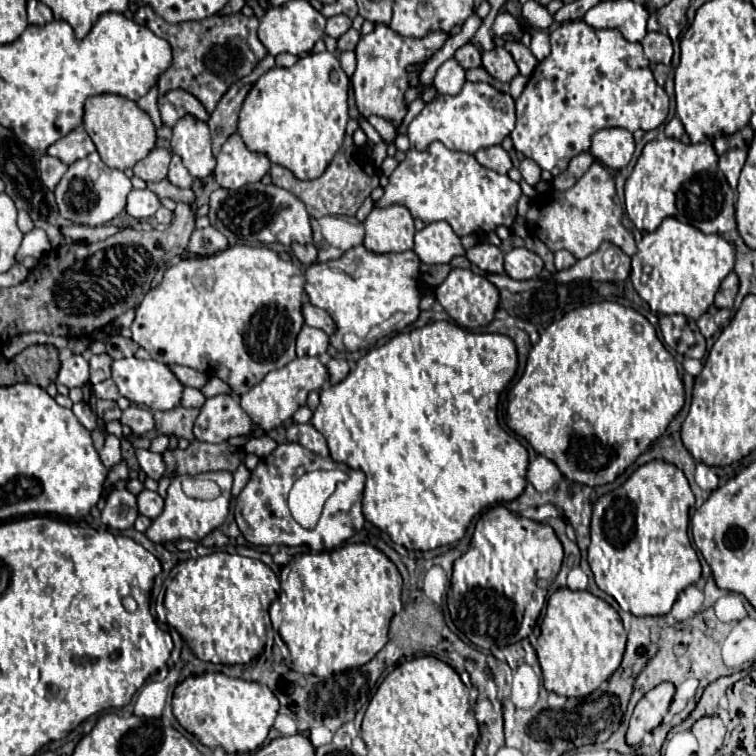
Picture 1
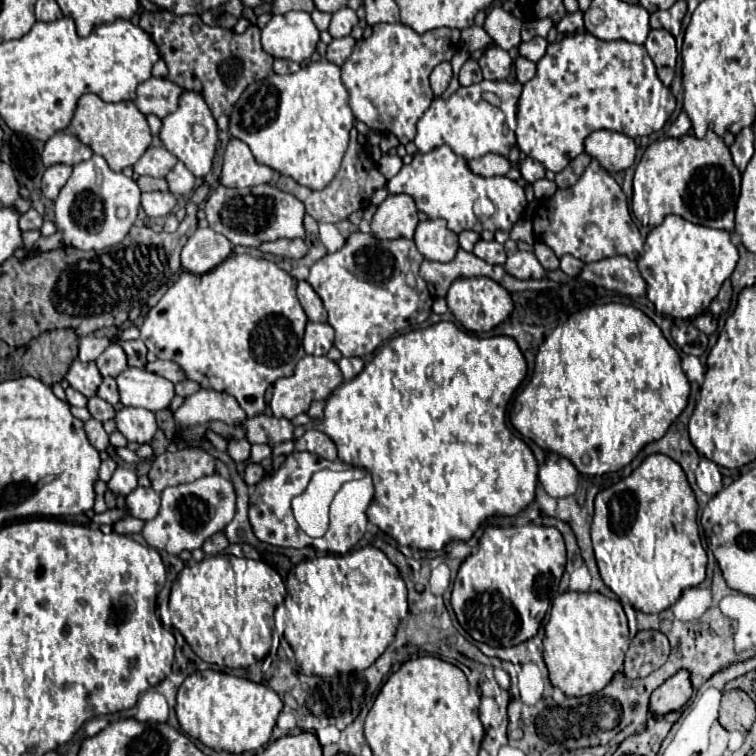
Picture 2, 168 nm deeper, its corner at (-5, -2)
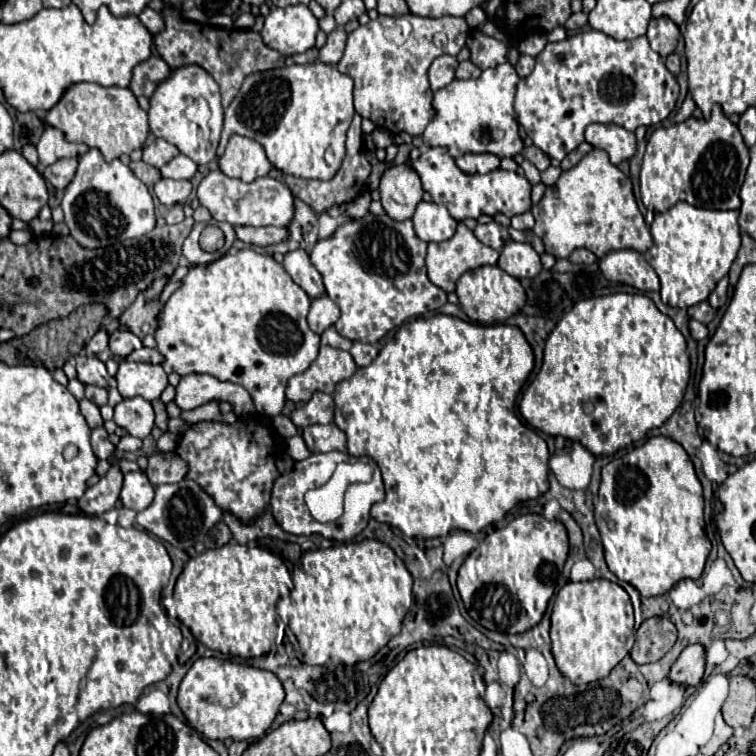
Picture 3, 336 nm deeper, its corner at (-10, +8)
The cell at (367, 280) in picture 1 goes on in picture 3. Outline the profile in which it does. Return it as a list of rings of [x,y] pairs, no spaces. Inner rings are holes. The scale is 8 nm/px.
[[[366,213],[362,219],[338,227],[332,237],[320,239],[310,253],[310,261],[322,275],[328,297],[342,311],[340,319],[334,325],[336,331],[350,341],[376,345],[388,331],[398,329],[408,319],[420,317],[424,313],[432,313],[438,307],[442,307],[446,303],[446,293],[440,287],[432,285],[426,275],[426,265],[424,265],[426,247],[428,243],[416,237],[410,219],[392,221],[388,215],[376,217],[372,213]]]

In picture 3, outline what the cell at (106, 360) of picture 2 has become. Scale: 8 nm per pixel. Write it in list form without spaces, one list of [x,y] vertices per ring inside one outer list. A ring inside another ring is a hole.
[[[118,329],[118,331],[114,331],[114,333],[110,335],[110,345],[108,345],[108,349],[110,349],[112,357],[124,359],[124,357],[128,357],[134,349],[138,349],[140,345],[142,345],[142,343],[140,343],[140,339],[138,339],[134,333]]]

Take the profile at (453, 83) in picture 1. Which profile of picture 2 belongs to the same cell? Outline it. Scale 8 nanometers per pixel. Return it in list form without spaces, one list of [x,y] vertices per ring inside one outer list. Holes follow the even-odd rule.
[[[439,63],[439,65],[433,69],[429,81],[431,81],[431,89],[433,89],[433,93],[435,93],[437,97],[449,87],[451,77],[453,77],[453,71],[451,71],[451,65],[449,65],[449,63]]]

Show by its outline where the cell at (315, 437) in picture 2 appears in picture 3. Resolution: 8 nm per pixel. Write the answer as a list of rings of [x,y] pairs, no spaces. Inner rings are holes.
[[[308,425],[302,429],[302,437],[312,453],[346,451],[346,435],[334,425]]]

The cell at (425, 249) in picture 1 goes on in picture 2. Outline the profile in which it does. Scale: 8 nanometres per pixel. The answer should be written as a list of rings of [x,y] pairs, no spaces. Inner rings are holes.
[[[445,219],[421,221],[415,229],[413,241],[421,255],[431,261],[451,261],[459,249],[457,233],[447,229]]]

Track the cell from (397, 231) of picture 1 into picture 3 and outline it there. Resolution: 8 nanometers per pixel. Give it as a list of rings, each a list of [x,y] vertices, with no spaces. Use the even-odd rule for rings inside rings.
[[[408,165],[390,167],[380,179],[380,197],[384,211],[394,221],[406,221],[422,201],[420,177]]]

